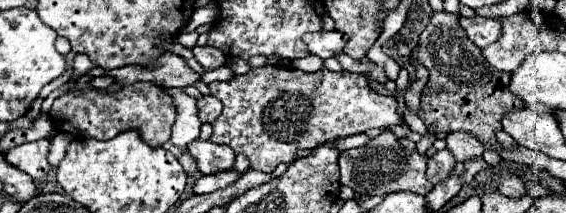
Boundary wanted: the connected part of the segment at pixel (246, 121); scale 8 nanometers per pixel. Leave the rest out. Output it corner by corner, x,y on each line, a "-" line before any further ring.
263,66
251,70
245,76
237,76
231,82
211,82
209,88
211,94
223,102
223,114
213,122
211,140
215,144
231,146
237,154
247,154
251,168
261,172
273,172
277,164
293,162
295,152
301,148
315,148
323,142
333,142
345,136
369,132
373,128
389,128
393,124
403,122
397,112
397,100
393,96
371,92
365,76
349,72
331,72
327,68
315,74
305,74
295,68
279,70
277,66

